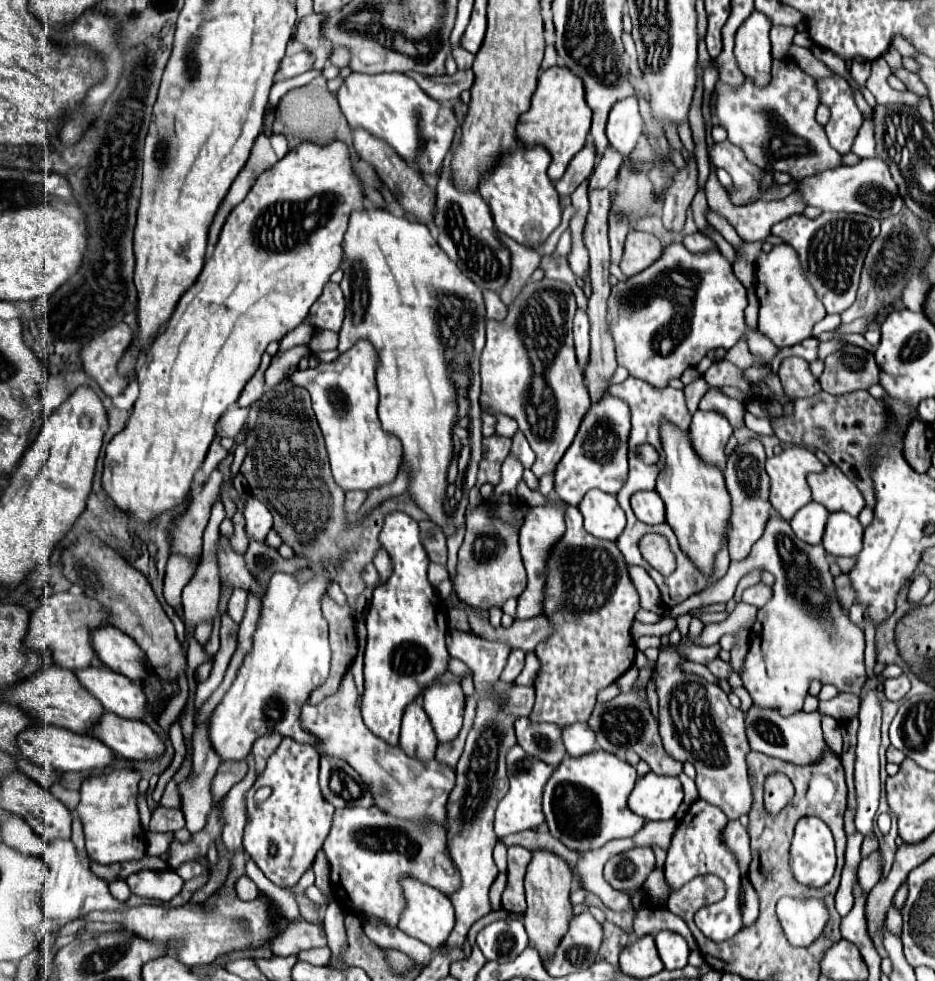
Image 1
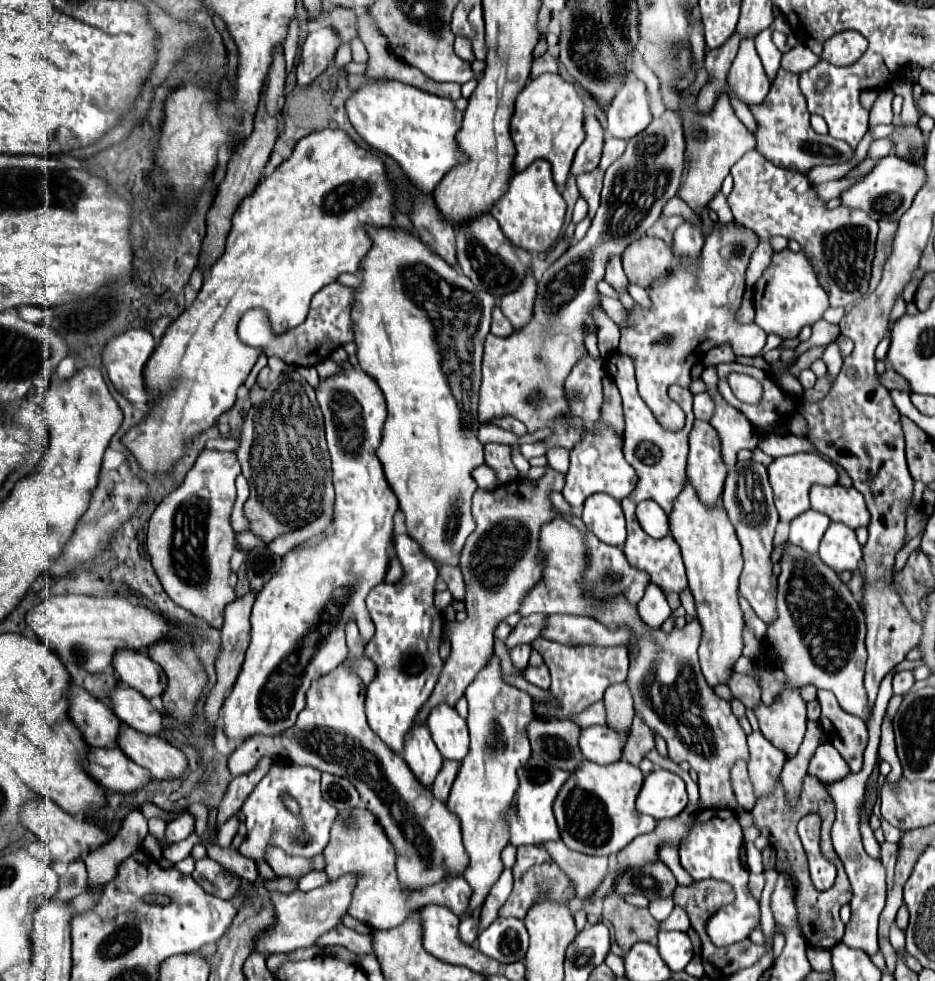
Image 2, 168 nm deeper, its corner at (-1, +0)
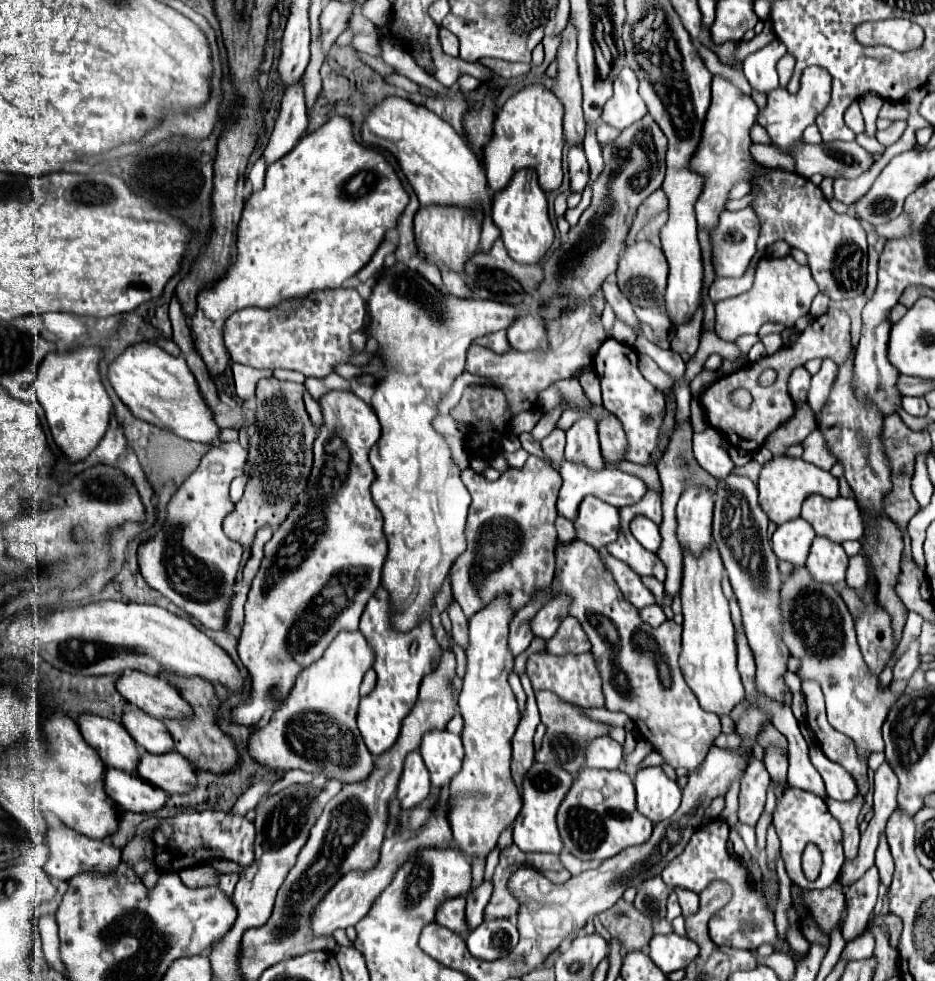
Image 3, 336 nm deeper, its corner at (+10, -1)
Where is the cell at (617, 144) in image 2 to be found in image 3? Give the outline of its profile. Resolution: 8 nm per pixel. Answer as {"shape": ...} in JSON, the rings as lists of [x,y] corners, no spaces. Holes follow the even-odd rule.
{"shape":[[[605,122],[599,124],[599,128],[597,128],[597,138],[601,140],[601,144],[605,144],[605,142],[609,142],[609,140],[615,140],[617,136],[619,136],[619,130],[617,130],[617,128],[613,128],[613,126],[605,124]]]}

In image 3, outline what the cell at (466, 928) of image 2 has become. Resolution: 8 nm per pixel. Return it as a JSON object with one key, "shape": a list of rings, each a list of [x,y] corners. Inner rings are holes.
{"shape":[[[483,880],[469,896],[467,896],[467,924],[469,928],[477,928],[483,922],[483,910],[491,898],[493,892],[493,882]]]}

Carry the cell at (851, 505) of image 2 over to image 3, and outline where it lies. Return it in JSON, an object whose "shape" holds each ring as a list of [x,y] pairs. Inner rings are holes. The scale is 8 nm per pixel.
{"shape":[[[813,494],[803,502],[801,518],[813,526],[817,536],[829,538],[835,544],[845,540],[861,540],[863,536],[859,506],[851,498],[839,496],[835,500],[827,500]]]}

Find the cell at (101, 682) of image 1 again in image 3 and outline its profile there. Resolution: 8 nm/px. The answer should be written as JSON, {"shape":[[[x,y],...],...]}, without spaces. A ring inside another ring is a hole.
{"shape":[[[127,704],[123,712],[123,726],[133,740],[151,754],[173,752],[173,738],[161,720],[151,718],[143,710]]]}

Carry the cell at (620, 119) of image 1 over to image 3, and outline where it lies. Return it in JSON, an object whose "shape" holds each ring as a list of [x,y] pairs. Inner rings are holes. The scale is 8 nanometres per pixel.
{"shape":[[[625,66],[613,82],[613,96],[603,108],[603,122],[617,130],[623,130],[633,122],[641,120],[647,114],[647,106],[643,104],[643,98],[639,96],[637,88],[639,80],[635,72],[629,66]]]}

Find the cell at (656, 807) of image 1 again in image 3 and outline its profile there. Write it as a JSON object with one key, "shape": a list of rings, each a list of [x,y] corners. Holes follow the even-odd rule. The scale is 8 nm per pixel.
{"shape":[[[661,766],[639,768],[635,776],[637,810],[653,822],[667,820],[681,804],[677,782],[667,778]]]}

